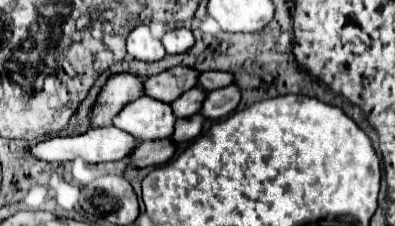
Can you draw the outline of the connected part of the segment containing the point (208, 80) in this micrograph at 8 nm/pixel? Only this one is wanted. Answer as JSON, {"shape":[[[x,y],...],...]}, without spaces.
{"shape":[[[202,72],[198,76],[198,88],[202,88],[204,92],[210,92],[210,90],[218,90],[218,88],[224,88],[232,84],[232,74],[226,74],[226,72]]]}

